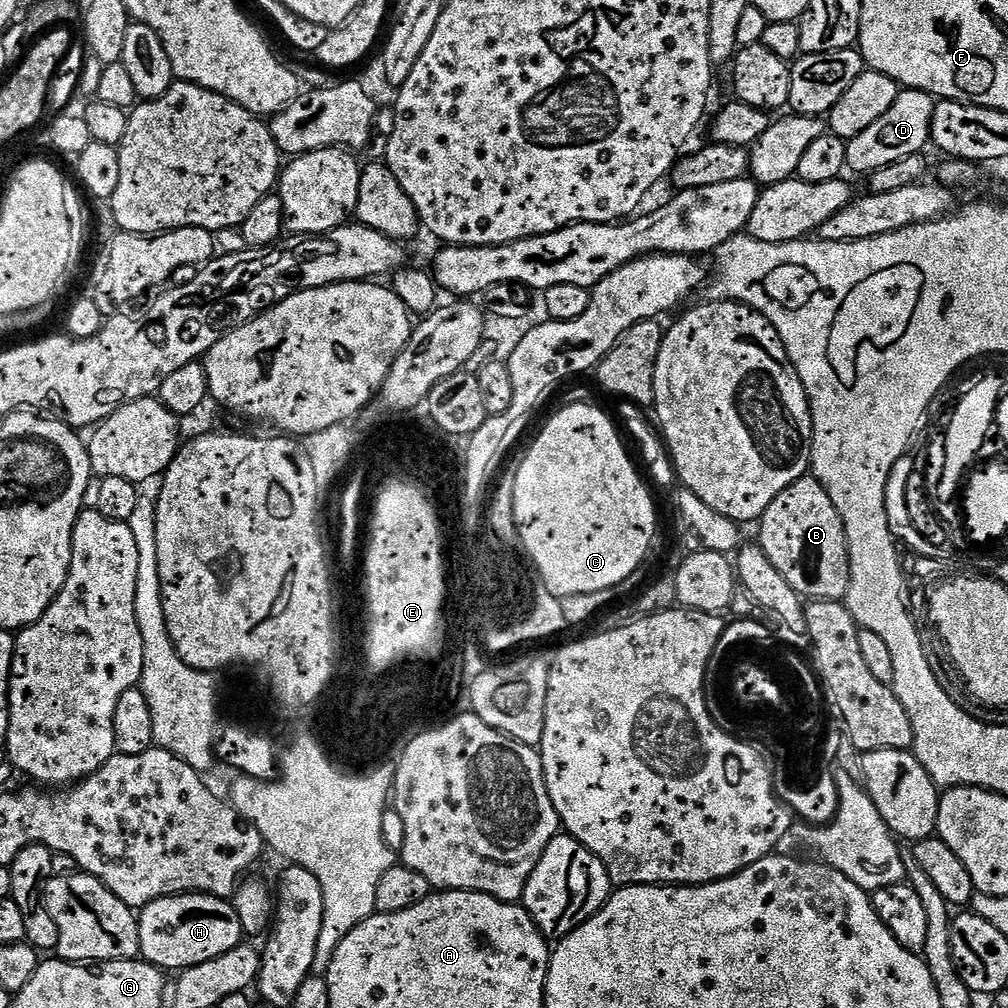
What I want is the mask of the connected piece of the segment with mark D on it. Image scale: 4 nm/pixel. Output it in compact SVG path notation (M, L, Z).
M919 88L901 91L894 106L890 106L890 110L886 110L886 114L882 114L882 118L878 118L874 126L866 126L862 134L847 141L848 168L871 174L882 166L890 166L894 162L902 162L902 158L910 158L910 154L924 152L930 144L935 109L936 100L929 92L921 92Z

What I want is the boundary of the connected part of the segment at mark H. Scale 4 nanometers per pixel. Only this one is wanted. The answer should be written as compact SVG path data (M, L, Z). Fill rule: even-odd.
M185 892L178 896L163 896L139 909L138 919L140 956L161 970L169 970L168 968L183 970L198 966L202 962L210 962L237 948L245 935L235 907L227 899L210 896L207 892Z

